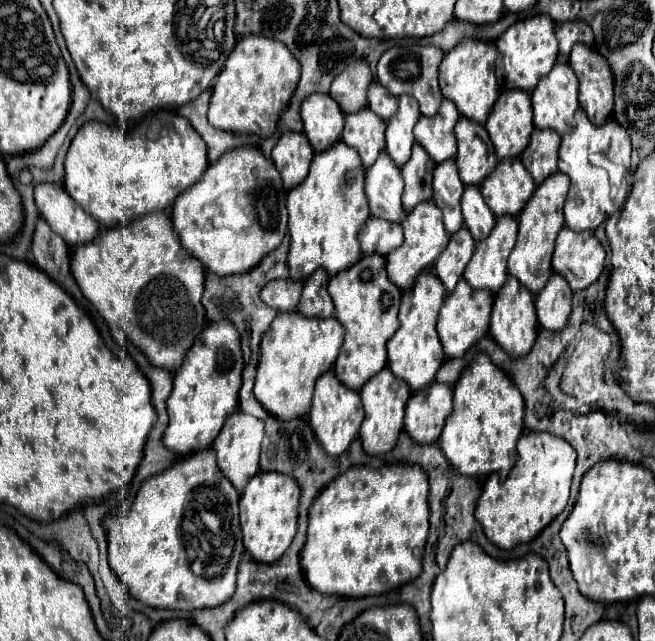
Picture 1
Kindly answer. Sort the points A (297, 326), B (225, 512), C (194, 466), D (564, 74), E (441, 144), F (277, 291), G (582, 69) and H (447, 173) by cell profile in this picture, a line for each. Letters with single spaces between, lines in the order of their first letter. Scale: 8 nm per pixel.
A
B C
D
E
F
G
H

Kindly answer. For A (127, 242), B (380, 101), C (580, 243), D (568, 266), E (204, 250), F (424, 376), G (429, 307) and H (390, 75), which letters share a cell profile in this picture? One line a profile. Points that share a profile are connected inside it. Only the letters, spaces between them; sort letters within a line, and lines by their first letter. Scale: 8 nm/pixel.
A
B
C D
E
F G
H

